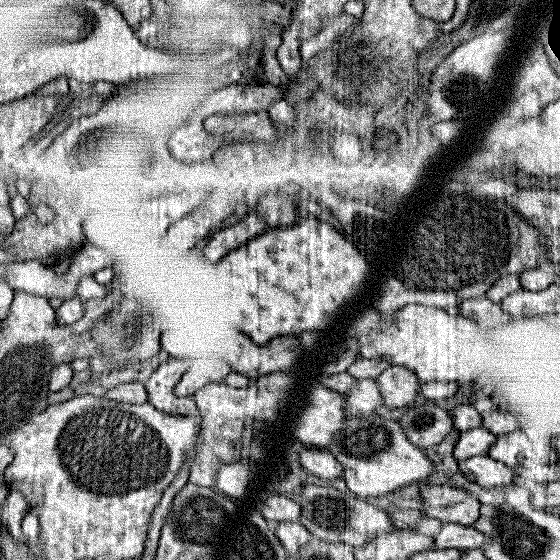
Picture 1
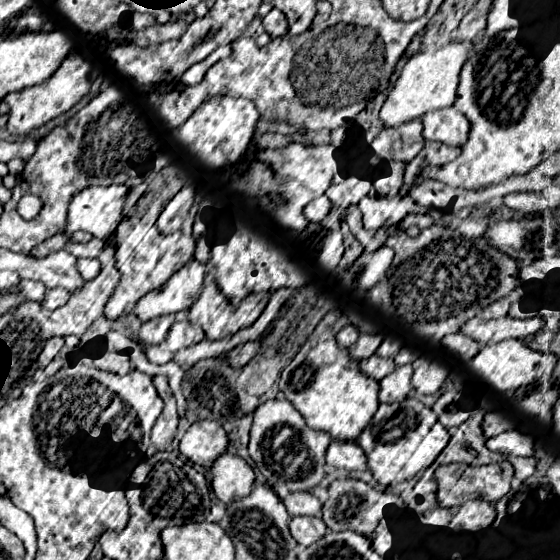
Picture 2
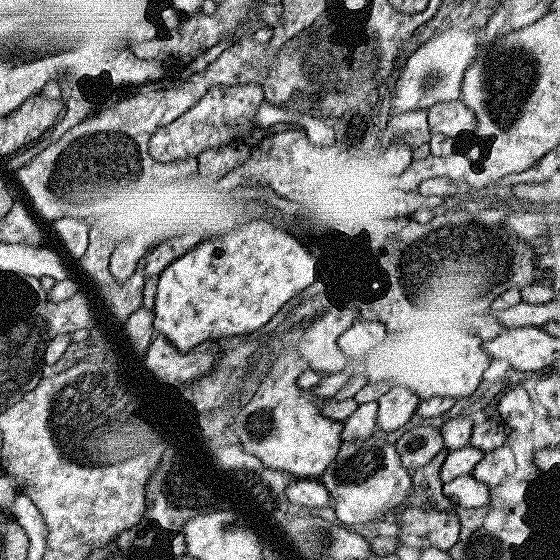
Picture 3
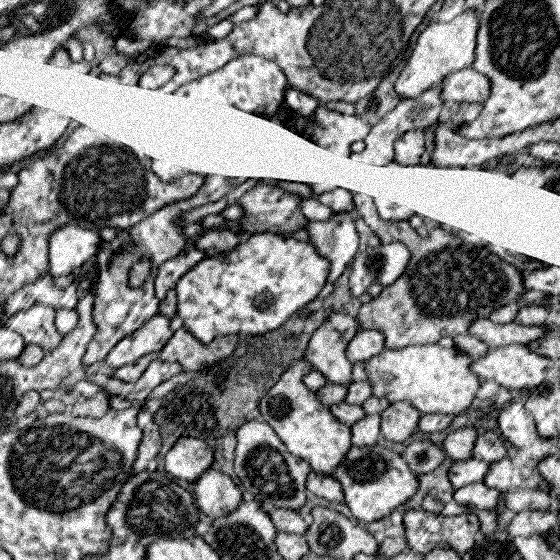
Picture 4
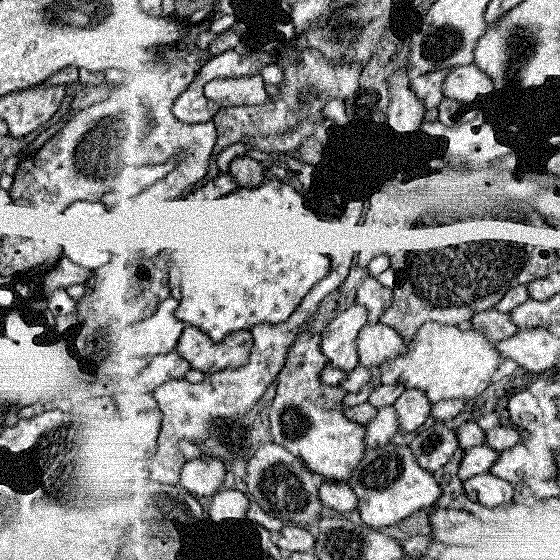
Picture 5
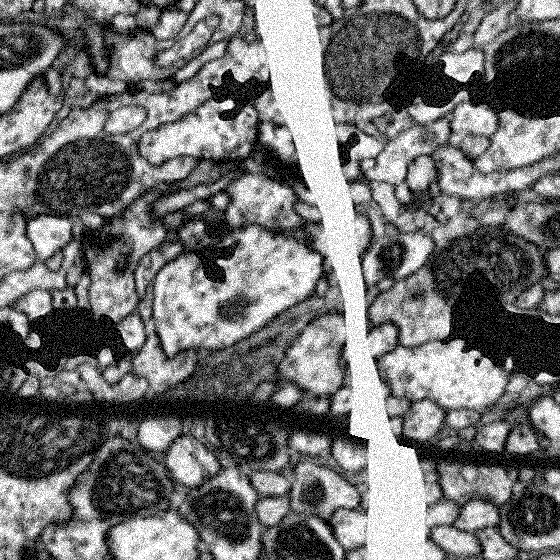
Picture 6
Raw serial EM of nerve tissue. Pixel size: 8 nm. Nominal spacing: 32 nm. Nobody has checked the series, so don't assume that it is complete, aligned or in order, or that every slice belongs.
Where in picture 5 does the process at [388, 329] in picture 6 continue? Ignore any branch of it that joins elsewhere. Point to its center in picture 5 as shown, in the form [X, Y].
[376, 344]

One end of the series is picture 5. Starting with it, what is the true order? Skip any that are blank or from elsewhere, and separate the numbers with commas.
5, 1, 3, 2, 4, 6

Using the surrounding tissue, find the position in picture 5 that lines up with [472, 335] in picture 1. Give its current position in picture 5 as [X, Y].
[479, 348]

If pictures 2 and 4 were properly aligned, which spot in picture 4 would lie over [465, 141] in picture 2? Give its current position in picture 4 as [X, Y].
[487, 98]

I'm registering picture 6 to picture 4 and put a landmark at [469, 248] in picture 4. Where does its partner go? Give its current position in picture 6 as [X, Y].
[495, 227]

